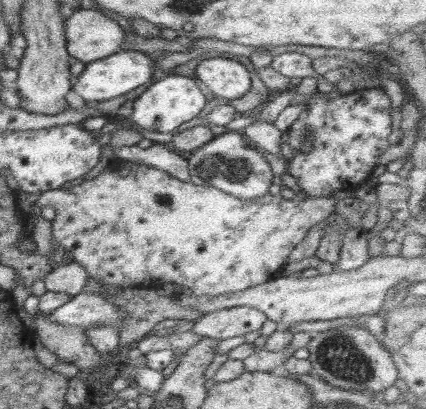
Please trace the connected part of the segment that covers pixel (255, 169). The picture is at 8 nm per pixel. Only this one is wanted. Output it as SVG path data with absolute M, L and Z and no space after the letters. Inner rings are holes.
M234 131L218 135L208 144L202 145L194 151L190 159L187 160L187 167L190 173L189 182L193 185L216 186L221 191L244 200L252 200L269 194L268 188L273 183L272 179L274 177L271 166L263 157L262 152L248 144L242 135Z

